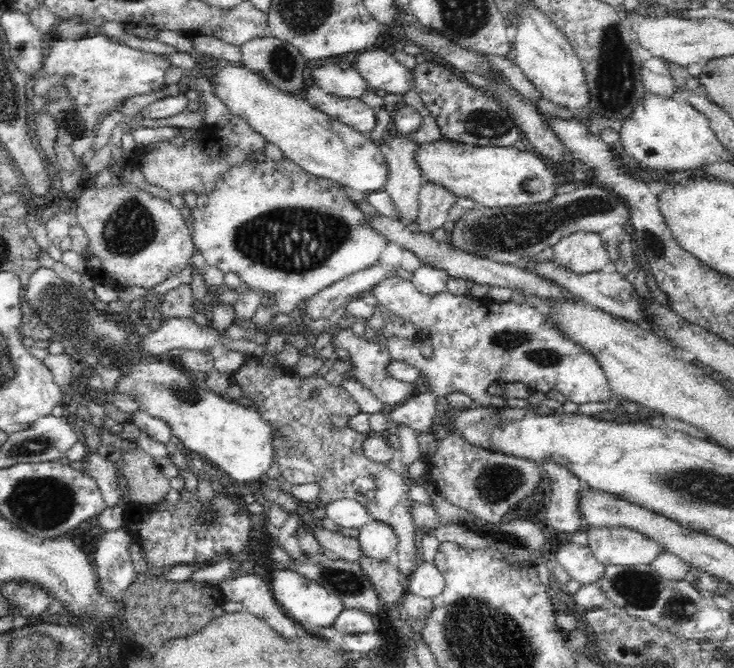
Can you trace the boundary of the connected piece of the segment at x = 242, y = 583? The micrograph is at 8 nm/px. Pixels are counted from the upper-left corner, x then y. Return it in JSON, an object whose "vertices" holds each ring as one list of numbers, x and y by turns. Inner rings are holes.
{"vertices":[[250,573,230,576,219,584,226,601,242,603,247,612,265,620,284,636,300,636,307,631,299,622,284,614,266,576]]}

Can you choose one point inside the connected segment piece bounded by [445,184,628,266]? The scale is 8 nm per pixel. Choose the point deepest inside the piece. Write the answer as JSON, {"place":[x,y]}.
{"place":[510,235]}

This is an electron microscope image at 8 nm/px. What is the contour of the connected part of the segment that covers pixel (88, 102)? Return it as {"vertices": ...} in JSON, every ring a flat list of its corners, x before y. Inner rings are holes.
{"vertices":[[94,32,78,40,62,40,51,37,46,43,48,55,45,60,44,72,46,76,53,74,69,75,63,83,69,89,69,93,66,96,75,99,72,116,73,119,75,116,81,116,85,122,86,130,93,129,96,125,98,122,97,115,100,111,109,110,112,112,118,110,122,102,128,98,136,94,149,93,151,87,162,87,164,85,164,74,172,66,168,59,168,54,162,54,161,52,158,54,151,50,124,46,99,32]]}

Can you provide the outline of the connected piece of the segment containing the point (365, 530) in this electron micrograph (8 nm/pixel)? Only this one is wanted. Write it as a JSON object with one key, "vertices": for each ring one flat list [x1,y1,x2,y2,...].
{"vertices":[[370,520,361,529,357,539,368,557,387,558,396,550,398,533,391,524,381,520]]}

